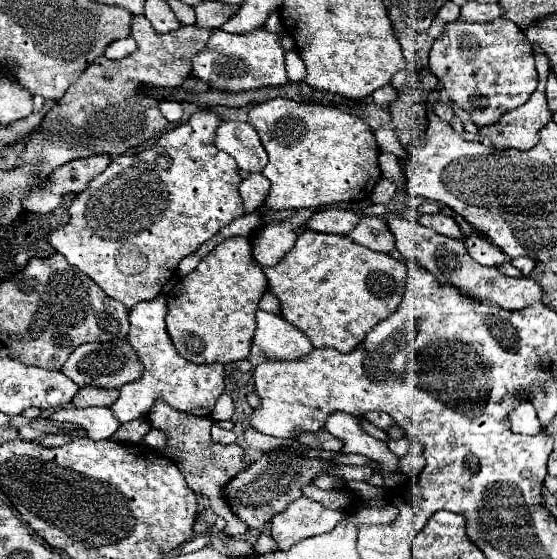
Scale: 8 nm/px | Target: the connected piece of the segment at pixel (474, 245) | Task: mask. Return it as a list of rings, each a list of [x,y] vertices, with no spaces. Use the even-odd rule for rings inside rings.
[[[464,222],[460,226],[466,236],[468,236],[468,242],[466,242],[466,248],[468,248],[468,254],[482,266],[502,266],[506,262],[510,262],[510,256],[500,252],[500,248],[494,248],[492,244],[484,242],[484,240],[476,240],[476,232],[470,228],[468,222]]]

